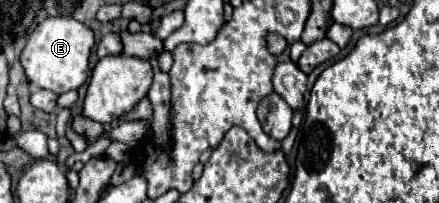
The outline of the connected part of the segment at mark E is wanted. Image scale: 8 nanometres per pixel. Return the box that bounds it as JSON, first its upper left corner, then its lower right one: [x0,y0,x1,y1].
[21,17,93,95]

